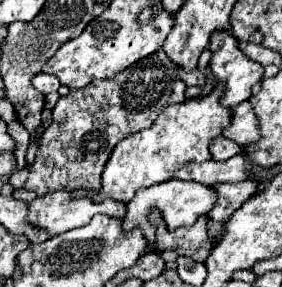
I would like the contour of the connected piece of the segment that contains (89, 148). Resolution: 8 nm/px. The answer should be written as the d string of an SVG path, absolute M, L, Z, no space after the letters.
M157 51L155 55L143 59L143 63L135 63L127 71L121 71L115 79L111 81L99 81L91 83L91 87L85 87L83 91L69 91L67 97L61 97L53 109L53 121L45 129L39 141L39 151L37 159L31 165L29 177L25 181L25 189L35 191L39 197L59 191L59 189L91 189L99 191L101 189L101 173L105 169L105 163L109 155L113 153L115 145L129 137L131 133L149 129L157 115L175 103L185 101L185 89L187 85L179 79L179 69L173 67L173 63L163 55L163 51Z

